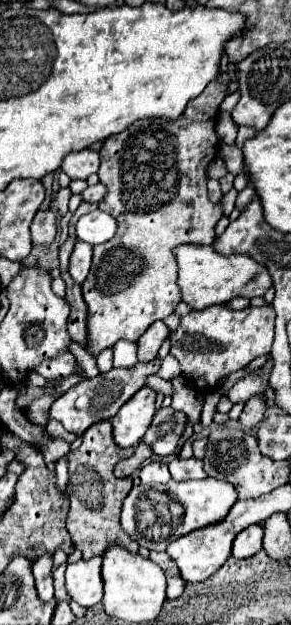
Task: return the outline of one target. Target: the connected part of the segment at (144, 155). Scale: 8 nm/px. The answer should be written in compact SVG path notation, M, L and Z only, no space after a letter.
M218 74L204 88L200 96L188 102L186 110L176 120L164 120L164 118L138 120L132 126L128 126L124 132L104 140L100 148L102 166L98 170L98 176L100 182L106 186L106 194L98 202L98 208L116 218L118 230L112 240L94 246L92 268L82 286L82 296L88 306L86 350L94 358L102 350L112 348L118 340L136 342L152 322L172 314L174 306L180 302L180 290L176 284L178 272L172 254L174 246L212 244L212 240L216 237L214 228L222 216L222 206L214 206L208 200L206 172L207 166L218 150L214 124L216 124L218 108L226 96L228 96L228 86L220 82L220 74Z

